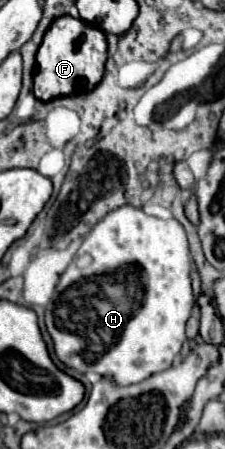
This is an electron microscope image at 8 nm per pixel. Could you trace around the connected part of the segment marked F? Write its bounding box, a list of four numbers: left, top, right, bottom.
[34,16,106,102]

